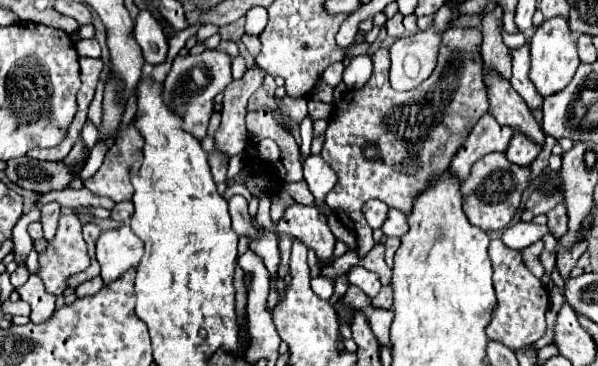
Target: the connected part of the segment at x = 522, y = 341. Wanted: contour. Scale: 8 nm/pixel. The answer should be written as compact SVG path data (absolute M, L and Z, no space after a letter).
M494 239L494 241L490 241L488 253L492 259L492 267L494 267L492 281L494 281L498 305L492 313L492 321L486 327L486 335L494 341L504 343L510 349L518 349L518 347L536 343L546 331L544 311L548 307L548 291L542 287L540 279L534 277L526 269L526 265L522 263L522 257L516 249L510 249L500 239Z

